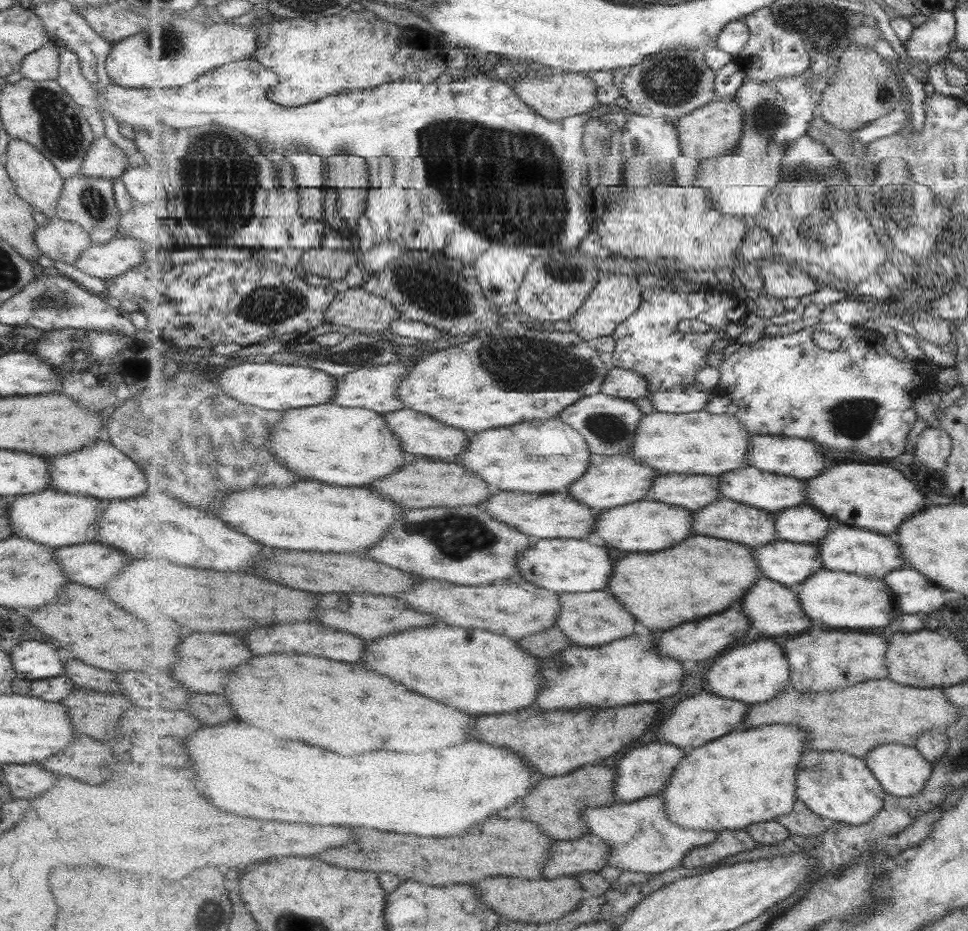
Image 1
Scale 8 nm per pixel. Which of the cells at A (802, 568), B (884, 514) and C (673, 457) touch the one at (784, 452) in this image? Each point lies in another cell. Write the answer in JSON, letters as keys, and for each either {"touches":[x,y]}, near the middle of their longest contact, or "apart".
{"A":"apart","B":{"touches":[817,475]},"C":{"touches":[749,448]}}

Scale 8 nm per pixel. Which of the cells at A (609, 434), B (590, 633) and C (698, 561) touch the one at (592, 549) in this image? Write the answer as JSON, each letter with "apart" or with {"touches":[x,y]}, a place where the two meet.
{"A":"apart","B":{"touches":[584,592]},"C":{"touches":[611,577]}}

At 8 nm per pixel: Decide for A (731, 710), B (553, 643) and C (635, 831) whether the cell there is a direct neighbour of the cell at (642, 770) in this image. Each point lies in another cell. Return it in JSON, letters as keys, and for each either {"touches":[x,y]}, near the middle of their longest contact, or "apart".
{"A":{"touches":[673,744]},"B":"apart","C":{"touches":[639,799]}}

